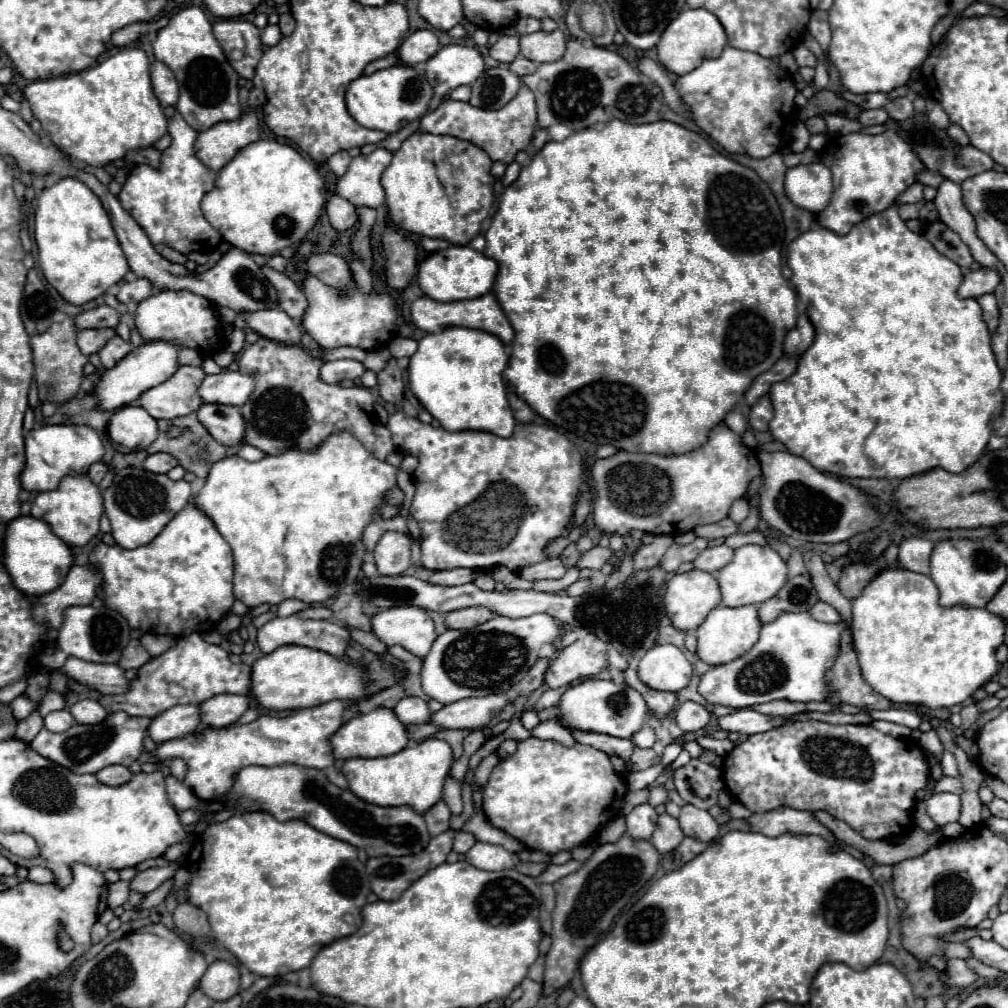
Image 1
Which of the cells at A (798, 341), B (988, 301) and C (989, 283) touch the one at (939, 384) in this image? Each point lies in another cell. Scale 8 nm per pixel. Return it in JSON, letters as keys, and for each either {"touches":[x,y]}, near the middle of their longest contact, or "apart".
{"A":{"touches":[814,330]},"B":{"touches":[982,316]},"C":{"touches":[958,288]}}

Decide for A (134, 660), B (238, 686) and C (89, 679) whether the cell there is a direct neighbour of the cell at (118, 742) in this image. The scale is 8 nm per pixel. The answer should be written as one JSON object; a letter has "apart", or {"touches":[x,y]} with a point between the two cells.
{"A":"apart","B":{"touches":[130,715]},"C":"apart"}

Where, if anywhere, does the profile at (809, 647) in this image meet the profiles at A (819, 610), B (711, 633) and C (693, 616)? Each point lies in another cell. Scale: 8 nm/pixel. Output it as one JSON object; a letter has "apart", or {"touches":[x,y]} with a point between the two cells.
{"A":{"touches":[821,621]},"B":{"touches":[743,653]},"C":"apart"}

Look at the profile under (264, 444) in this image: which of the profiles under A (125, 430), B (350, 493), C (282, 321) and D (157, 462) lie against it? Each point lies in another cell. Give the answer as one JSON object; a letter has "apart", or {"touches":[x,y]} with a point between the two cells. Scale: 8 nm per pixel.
{"A":"apart","B":{"touches":[327,439]},"C":{"touches":[278,341]},"D":"apart"}

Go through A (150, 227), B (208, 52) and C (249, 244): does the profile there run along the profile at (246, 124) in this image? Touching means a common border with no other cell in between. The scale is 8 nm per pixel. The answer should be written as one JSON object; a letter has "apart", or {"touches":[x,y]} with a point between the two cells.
{"A":{"touches":[200,159]},"B":{"touches":[218,123]},"C":{"touches":[237,153]}}

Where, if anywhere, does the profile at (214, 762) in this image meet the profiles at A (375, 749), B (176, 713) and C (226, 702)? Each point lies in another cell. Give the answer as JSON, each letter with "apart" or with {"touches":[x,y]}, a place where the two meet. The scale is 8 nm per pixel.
{"A":{"touches":[330,742]},"B":{"touches":[181,737]},"C":{"touches":[217,727]}}

